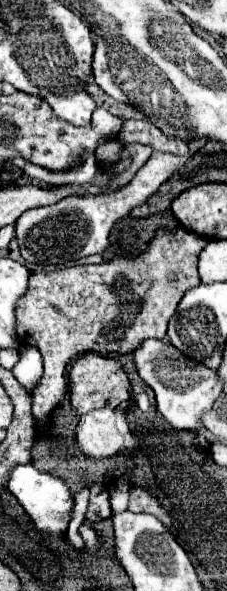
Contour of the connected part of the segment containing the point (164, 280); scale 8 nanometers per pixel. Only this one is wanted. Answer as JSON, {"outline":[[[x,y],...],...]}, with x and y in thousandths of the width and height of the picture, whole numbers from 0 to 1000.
{"outline":[[[705,386],[661,406],[652,423],[617,430],[617,437],[590,440],[493,437],[449,447],[370,447],[370,450],[282,453],[256,460],[132,464],[123,494],[106,497],[106,504],[88,504],[88,511],[70,511],[70,565],[88,582],[167,589],[194,609],[194,633],[176,640],[176,650],[141,663],[141,677],[150,677],[141,697],[167,714],[211,711],[211,701],[282,673],[291,663],[282,626],[326,602],[352,602],[370,596],[564,599],[643,572],[714,575],[731,569],[740,545],[767,535],[793,504],[828,487],[881,481],[872,430],[907,413],[916,403],[881,403],[872,396],[828,396],[828,389]]]}

